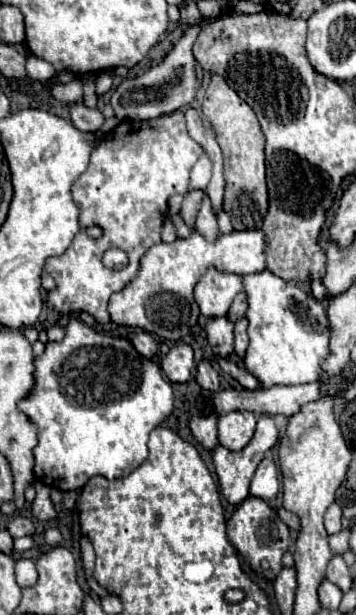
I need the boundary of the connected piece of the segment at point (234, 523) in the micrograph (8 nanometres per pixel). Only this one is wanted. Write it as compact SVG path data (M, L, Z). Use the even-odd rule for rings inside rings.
M247 497L231 515L229 523L227 523L227 535L231 545L245 557L247 565L259 573L261 577L275 581L279 571L283 569L283 553L289 549L291 545L291 537L289 537L289 527L277 517L277 513L261 499L257 497Z

